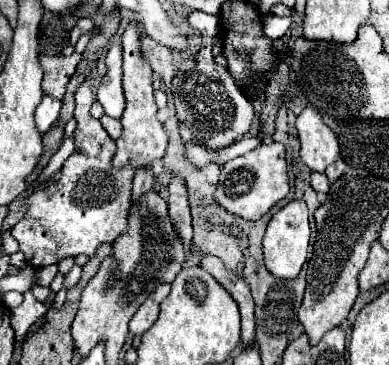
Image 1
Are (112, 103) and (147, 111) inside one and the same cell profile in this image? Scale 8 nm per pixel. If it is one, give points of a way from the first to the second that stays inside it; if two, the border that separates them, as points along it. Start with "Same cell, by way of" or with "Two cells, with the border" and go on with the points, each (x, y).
Two cells, with the border (120, 120), (126, 105), (122, 82), (122, 66), (124, 53), (122, 43)

